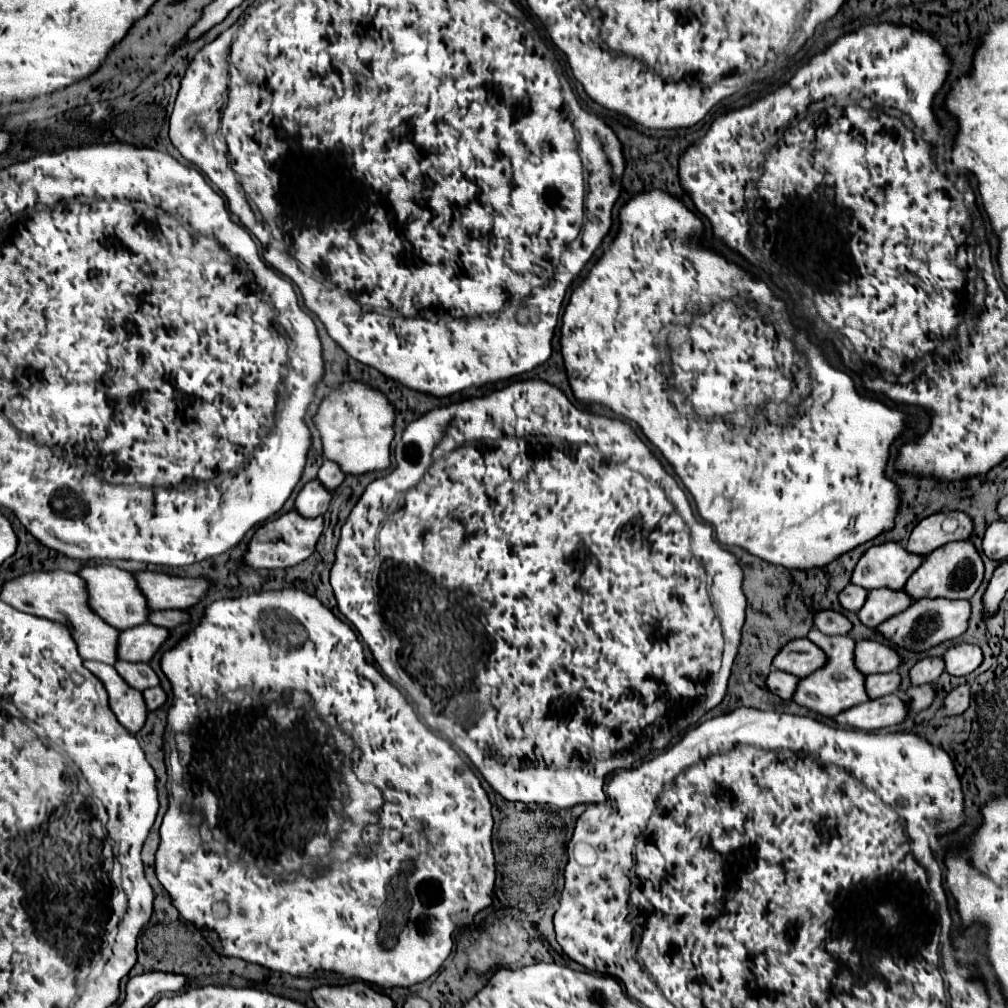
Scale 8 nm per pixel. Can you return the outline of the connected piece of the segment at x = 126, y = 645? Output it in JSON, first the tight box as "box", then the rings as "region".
{"box":[118,624,170,662],"region":[[[142,624],[128,628],[120,634],[118,658],[132,662],[148,662],[170,638],[170,630],[154,624]]]}

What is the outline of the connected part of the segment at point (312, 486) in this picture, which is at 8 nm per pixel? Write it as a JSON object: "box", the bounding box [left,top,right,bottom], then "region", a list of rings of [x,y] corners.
{"box":[296,480,334,518],"region":[[[312,480],[300,490],[296,498],[296,510],[306,518],[316,518],[328,510],[332,496],[334,492],[328,490],[320,480]]]}

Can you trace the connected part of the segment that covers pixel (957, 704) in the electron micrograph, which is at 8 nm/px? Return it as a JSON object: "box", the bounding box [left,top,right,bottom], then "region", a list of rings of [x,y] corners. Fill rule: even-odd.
{"box":[944,684,970,714],"region":[[[960,684],[944,700],[948,714],[962,714],[970,706],[970,684]]]}

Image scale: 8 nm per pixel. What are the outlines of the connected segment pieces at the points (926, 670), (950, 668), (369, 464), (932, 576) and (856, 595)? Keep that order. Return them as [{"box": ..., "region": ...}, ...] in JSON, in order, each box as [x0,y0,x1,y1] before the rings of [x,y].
[{"box":[910,656,944,686],"region":[[[928,656],[928,658],[922,658],[922,660],[910,670],[910,678],[912,678],[912,684],[918,686],[918,684],[928,684],[928,682],[938,680],[938,676],[940,676],[942,672],[944,672],[942,656]]]},{"box":[944,644,984,676],"region":[[[958,644],[946,650],[944,662],[946,662],[946,672],[952,676],[966,676],[974,672],[984,660],[982,648],[976,644]]]},{"box":[314,382,394,474],"region":[[[360,382],[342,384],[322,402],[314,422],[322,436],[324,458],[338,462],[346,474],[362,474],[388,468],[390,442],[394,438],[394,410],[378,390]]]},{"box":[906,540,984,600],"region":[[[970,540],[962,542],[950,542],[946,546],[940,546],[934,550],[934,554],[928,554],[922,566],[908,578],[906,592],[918,600],[918,598],[972,598],[974,592],[980,588],[984,580],[984,560],[976,546]]]},{"box":[840,584,868,612],"region":[[[848,584],[848,586],[840,592],[840,604],[842,604],[844,610],[858,612],[858,610],[862,608],[862,604],[866,602],[866,596],[868,596],[868,590],[862,590],[862,586]]]}]

